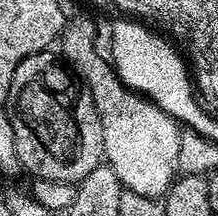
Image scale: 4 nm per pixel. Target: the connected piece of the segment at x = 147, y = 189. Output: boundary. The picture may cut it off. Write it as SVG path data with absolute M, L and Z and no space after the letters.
M89 18L68 23L59 35L59 53L75 71L93 98L103 128L104 161L119 176L122 187L144 198L160 199L175 181L181 160L181 131L176 118L163 112L144 94L130 90L113 69L113 63L97 51L97 26Z

